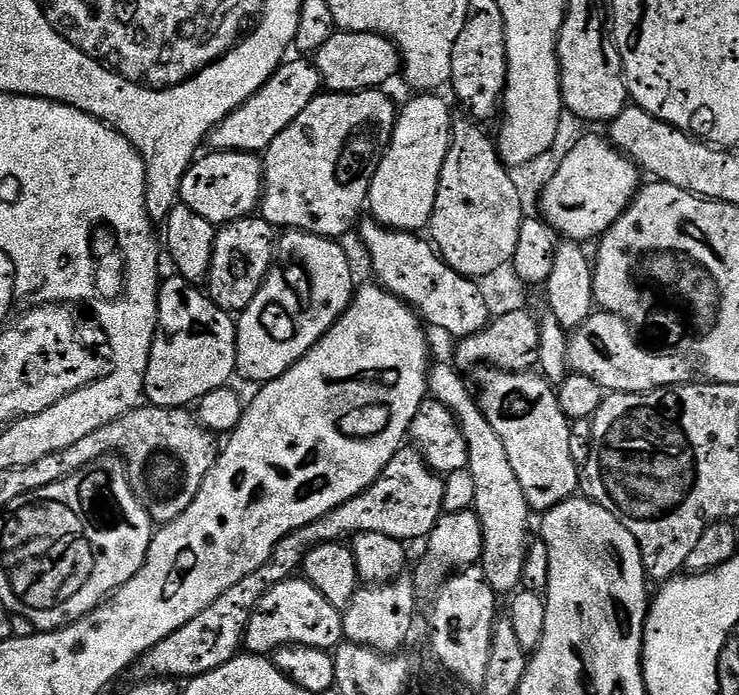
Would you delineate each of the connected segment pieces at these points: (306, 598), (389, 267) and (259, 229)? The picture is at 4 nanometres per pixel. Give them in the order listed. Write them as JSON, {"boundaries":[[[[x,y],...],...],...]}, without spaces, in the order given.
{"boundaries":[[[[289,578],[256,603],[256,613],[246,626],[244,648],[252,654],[274,654],[288,644],[332,650],[344,639],[341,609],[330,606],[309,580]]],[[[371,218],[363,219],[358,231],[368,248],[368,262],[372,264],[377,283],[411,305],[429,327],[432,325],[461,340],[480,333],[491,323],[492,317],[479,283],[458,274],[445,263],[425,237],[422,239],[417,233],[394,231]]],[[[259,214],[244,216],[219,225],[216,229],[212,265],[208,271],[206,291],[220,309],[229,314],[241,314],[250,306],[268,273],[274,267],[274,229]]]]}

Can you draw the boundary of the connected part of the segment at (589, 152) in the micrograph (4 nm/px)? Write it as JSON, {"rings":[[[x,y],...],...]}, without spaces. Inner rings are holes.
{"rings":[[[584,136],[564,157],[556,168],[556,173],[548,180],[544,193],[540,196],[540,204],[544,207],[543,219],[551,224],[552,228],[565,240],[577,242],[595,241],[604,235],[608,228],[618,220],[628,208],[636,193],[642,187],[641,169],[631,156],[615,147],[611,140],[600,136]]]}

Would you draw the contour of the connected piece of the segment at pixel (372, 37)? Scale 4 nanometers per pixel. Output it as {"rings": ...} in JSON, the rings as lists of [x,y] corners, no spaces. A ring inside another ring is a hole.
{"rings":[[[336,30],[329,41],[314,54],[316,69],[320,72],[323,87],[329,92],[367,92],[384,86],[387,80],[399,77],[402,72],[402,57],[393,40],[387,40],[373,32],[342,32]]]}

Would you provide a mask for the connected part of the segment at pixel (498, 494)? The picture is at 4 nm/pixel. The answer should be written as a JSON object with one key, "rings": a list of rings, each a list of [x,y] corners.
{"rings":[[[436,363],[429,369],[428,391],[431,399],[442,402],[452,413],[455,414],[459,422],[463,437],[466,438],[467,450],[470,453],[467,468],[470,470],[474,479],[475,502],[473,509],[479,522],[482,523],[483,532],[483,554],[481,556],[480,567],[486,574],[486,580],[497,595],[504,596],[515,593],[521,585],[522,569],[525,566],[526,554],[530,543],[530,518],[532,511],[529,503],[526,502],[526,496],[522,491],[522,486],[518,483],[518,476],[511,469],[510,458],[507,457],[506,448],[502,445],[502,440],[490,426],[489,420],[481,412],[479,401],[475,398],[471,387],[466,386],[462,375],[451,363]]]}

